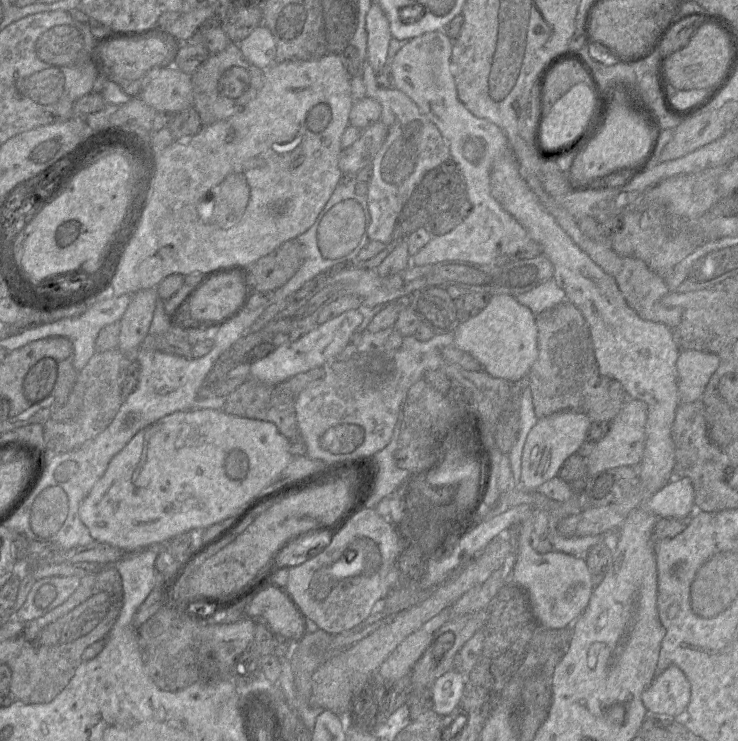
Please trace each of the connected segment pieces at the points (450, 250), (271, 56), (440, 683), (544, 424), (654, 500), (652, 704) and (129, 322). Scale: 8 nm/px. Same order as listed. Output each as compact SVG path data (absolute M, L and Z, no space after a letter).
M444 31L423 34L408 41L390 60L394 88L405 93L438 128L446 140L450 156L459 166L467 185L471 213L452 231L432 236L412 258L412 265L462 260L490 265L499 257L514 256L530 238L526 229L494 199L490 172L494 160L507 153L508 139L493 122L474 116L459 100L452 71L453 40Z
M265 25L256 27L238 45L246 60L262 70L276 63L275 39Z
M455 670L439 677L431 686L434 710L442 718L451 714L459 706L466 678Z
M561 411L538 419L523 447L519 486L536 491L543 483L557 477L564 462L584 443L591 423L584 411Z
M674 477L653 494L645 503L645 509L658 518L689 519L694 513L694 489L687 477Z
M675 665L655 676L641 696L649 715L682 718L690 700L690 684Z
M156 288L132 294L120 320L118 349L124 354L134 356L148 335L157 300Z

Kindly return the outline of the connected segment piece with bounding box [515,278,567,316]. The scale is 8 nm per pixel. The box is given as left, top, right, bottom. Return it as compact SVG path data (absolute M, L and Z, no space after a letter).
M554 278L515 298L520 304L529 308L535 316L567 301L565 291L559 287Z

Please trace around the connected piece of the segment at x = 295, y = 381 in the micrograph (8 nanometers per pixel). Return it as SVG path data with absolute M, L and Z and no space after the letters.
M317 367L307 372L299 373L276 385L264 384L249 378L226 396L223 410L240 417L272 422L287 439L299 438L299 426L295 410L296 399L308 384L323 378L325 374L326 367Z

